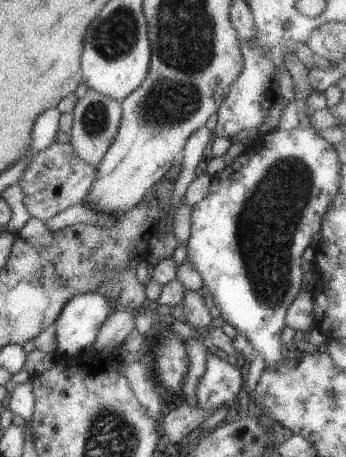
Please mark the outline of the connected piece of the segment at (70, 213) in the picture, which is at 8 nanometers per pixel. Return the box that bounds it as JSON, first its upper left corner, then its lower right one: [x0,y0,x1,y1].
[46,203,115,231]

